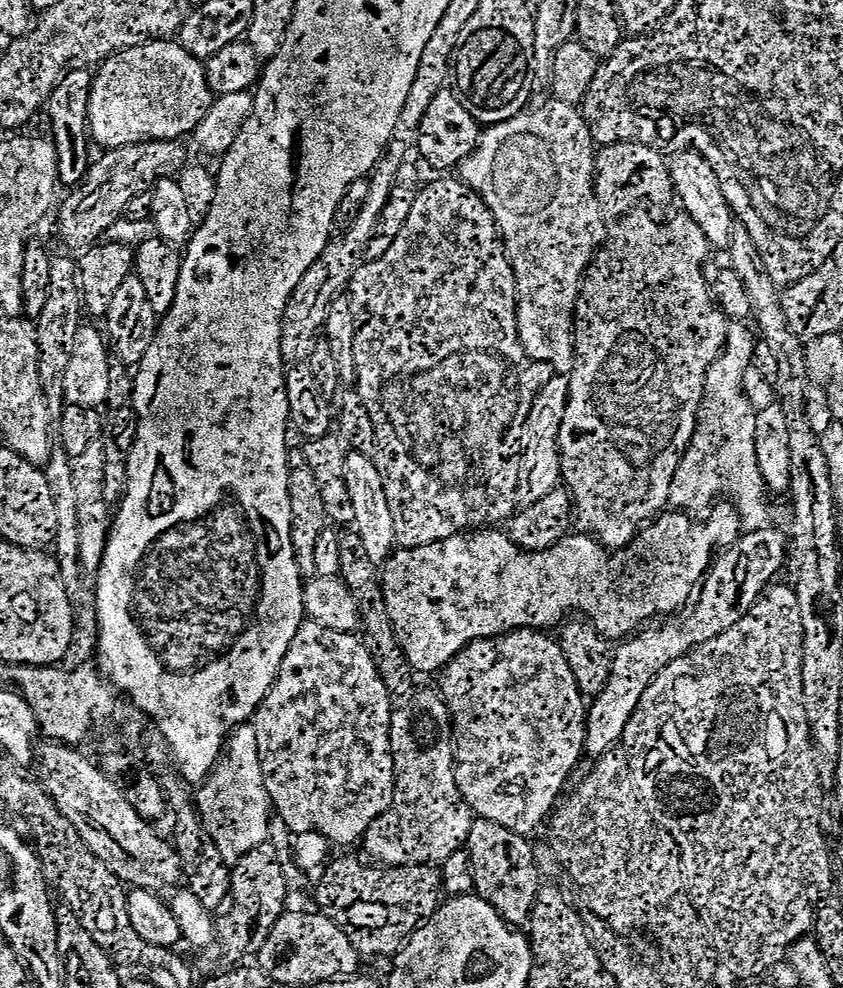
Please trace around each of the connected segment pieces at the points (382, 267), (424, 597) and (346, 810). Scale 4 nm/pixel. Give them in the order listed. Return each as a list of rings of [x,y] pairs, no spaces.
[[[448,178],[436,179],[440,180],[432,180],[429,184],[427,181],[421,187],[418,198],[410,210],[410,218],[406,218],[406,226],[402,226],[400,233],[391,237],[389,244],[392,245],[377,260],[372,258],[365,262],[354,274],[350,285],[350,299],[352,301],[352,309],[354,310],[354,318],[356,319],[356,337],[354,338],[356,383],[354,392],[366,406],[371,419],[380,418],[380,420],[384,420],[382,412],[369,412],[372,408],[376,408],[380,378],[392,378],[392,376],[402,374],[402,372],[416,372],[416,370],[422,370],[422,368],[438,364],[438,360],[448,362],[450,354],[454,354],[458,350],[464,350],[464,348],[498,348],[502,354],[512,358],[512,360],[506,360],[506,368],[500,368],[500,372],[506,374],[506,378],[520,378],[520,372],[518,372],[514,362],[522,360],[522,350],[524,348],[512,346],[514,344],[514,330],[518,330],[518,326],[514,326],[514,324],[518,324],[516,279],[514,278],[512,263],[508,261],[508,252],[504,248],[504,241],[500,239],[500,228],[496,225],[494,216],[490,214],[486,202],[482,202],[480,195],[469,184],[464,183],[459,178],[453,178],[453,180],[444,180]]]
[[[717,503],[707,513],[708,521],[698,522],[698,532],[694,538],[688,536],[688,540],[684,540],[684,515],[680,510],[665,511],[639,533],[634,544],[637,560],[628,564],[628,576],[632,579],[629,584],[620,580],[620,572],[612,561],[613,553],[587,534],[570,534],[550,550],[527,552],[503,531],[487,527],[451,536],[430,546],[393,551],[382,568],[382,587],[398,642],[402,650],[406,650],[413,670],[424,674],[439,673],[447,668],[448,663],[475,640],[489,640],[517,630],[559,629],[566,620],[564,612],[587,618],[609,642],[623,641],[649,622],[679,613],[680,607],[693,599],[718,550],[729,548],[742,535],[740,514],[731,503]]]
[[[305,619],[304,624],[298,630],[298,634],[294,638],[294,642],[290,642],[290,650],[286,650],[286,658],[282,662],[280,672],[276,676],[275,682],[272,684],[272,689],[266,694],[266,698],[261,702],[260,707],[256,709],[254,723],[256,725],[256,733],[260,739],[260,765],[262,766],[262,778],[264,785],[268,791],[268,798],[272,802],[275,815],[280,816],[287,826],[290,826],[292,833],[296,836],[306,834],[307,832],[317,832],[324,836],[333,845],[337,844],[352,844],[363,837],[364,831],[382,815],[382,813],[392,807],[392,791],[396,788],[396,771],[394,770],[394,758],[392,757],[392,713],[394,711],[393,697],[389,696],[386,686],[382,682],[382,678],[378,674],[378,670],[374,666],[374,662],[370,658],[370,654],[366,650],[363,639],[359,635],[350,632],[335,632],[334,630],[326,630],[321,624],[314,623],[313,620]]]

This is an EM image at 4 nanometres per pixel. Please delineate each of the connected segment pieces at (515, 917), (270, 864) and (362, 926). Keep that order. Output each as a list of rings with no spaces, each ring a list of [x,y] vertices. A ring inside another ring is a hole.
[[[473,819],[472,829],[468,835],[466,853],[472,859],[472,884],[475,895],[485,900],[493,910],[504,919],[513,929],[520,930],[531,921],[532,907],[536,901],[536,895],[542,887],[542,877],[536,865],[535,858],[530,854],[529,849],[524,849],[528,844],[527,835],[506,830],[506,826],[498,826],[498,822],[489,820]]]
[[[269,842],[254,846],[232,868],[232,890],[230,893],[230,912],[225,911],[217,917],[216,934],[219,947],[230,956],[252,957],[259,953],[261,946],[270,938],[270,930],[282,918],[289,907],[290,895],[286,886],[282,865],[278,862],[278,852]]]
[[[340,856],[334,860],[319,873],[320,885],[317,883],[314,888],[317,904],[315,907],[348,935],[352,945],[360,951],[361,957],[395,957],[417,928],[431,920],[442,903],[440,887],[443,886],[444,880],[440,877],[439,867],[431,864],[407,864],[397,868],[373,866],[371,863],[363,864],[356,856]]]

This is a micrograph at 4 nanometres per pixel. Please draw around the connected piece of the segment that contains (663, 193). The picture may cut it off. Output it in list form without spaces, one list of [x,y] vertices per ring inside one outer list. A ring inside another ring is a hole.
[[[605,144],[596,154],[596,201],[605,217],[624,218],[631,208],[644,204],[649,200],[652,204],[664,204],[673,199],[669,161],[657,149],[631,144]]]

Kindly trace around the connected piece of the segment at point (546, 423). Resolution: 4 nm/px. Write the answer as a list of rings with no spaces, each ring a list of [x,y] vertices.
[[[553,375],[550,382],[542,386],[542,390],[534,398],[534,406],[530,410],[526,439],[522,444],[522,459],[520,461],[520,485],[517,501],[521,505],[539,502],[550,490],[561,487],[560,475],[560,423],[566,418],[566,406],[570,398],[568,376]]]

